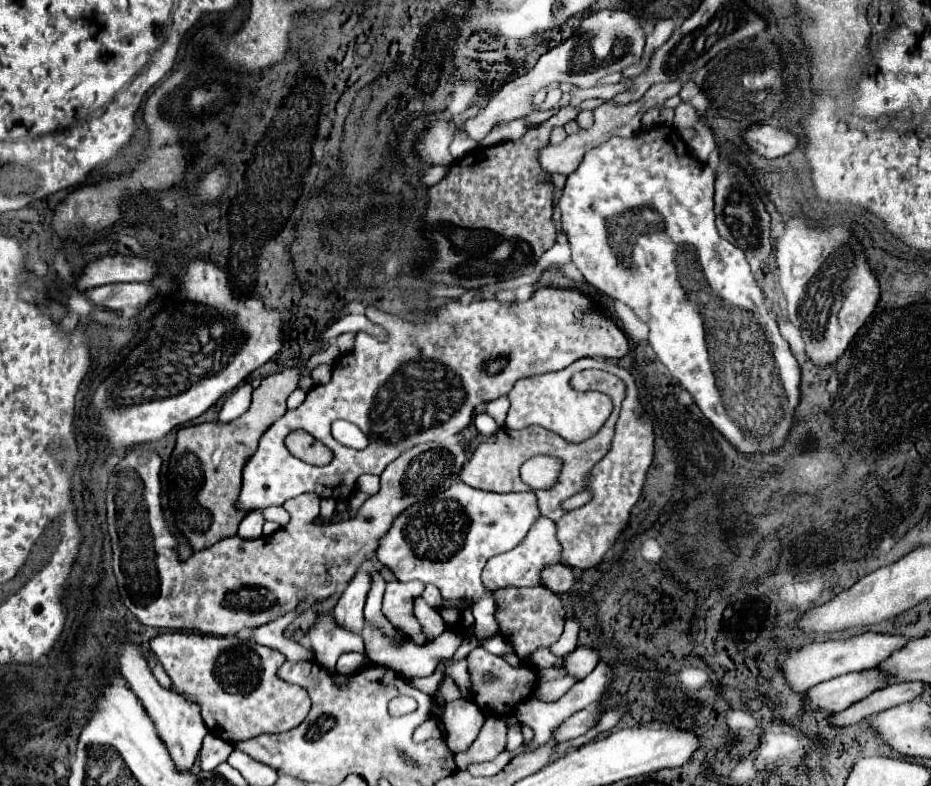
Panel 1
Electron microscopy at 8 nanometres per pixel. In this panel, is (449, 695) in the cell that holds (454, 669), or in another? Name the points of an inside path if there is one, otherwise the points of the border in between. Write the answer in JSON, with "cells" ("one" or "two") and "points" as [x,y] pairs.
{"cells":"two","points":[[444,678],[449,678],[450,680],[452,680],[452,682],[454,682],[454,684],[458,687],[458,690],[460,691],[461,699]]}

